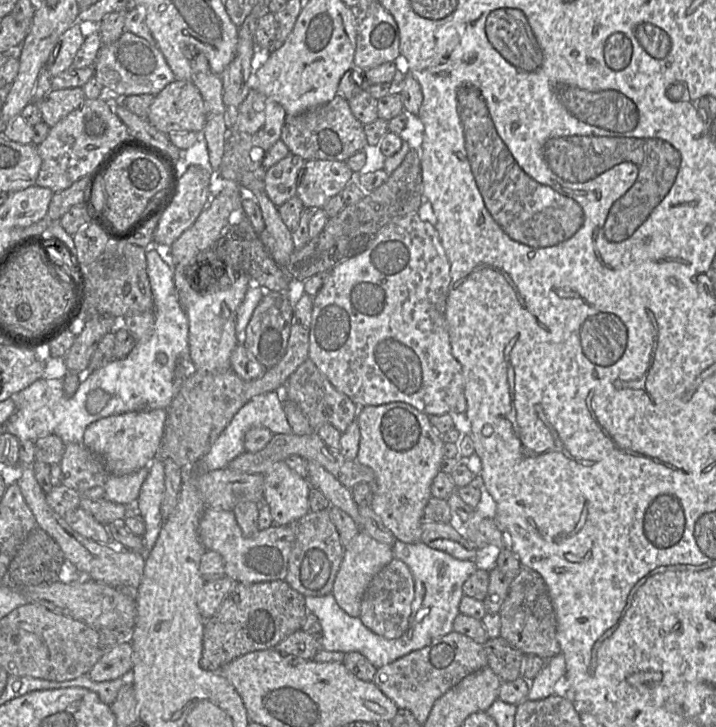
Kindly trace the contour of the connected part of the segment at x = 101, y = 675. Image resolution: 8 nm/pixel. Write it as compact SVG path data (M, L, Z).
M130 642L119 643L105 651L88 676L95 682L128 678L132 664L133 650Z

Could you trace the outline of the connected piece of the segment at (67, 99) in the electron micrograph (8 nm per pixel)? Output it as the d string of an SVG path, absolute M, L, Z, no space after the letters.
M81 87L50 90L36 103L42 121L49 127L54 126L70 112L82 105L85 95Z

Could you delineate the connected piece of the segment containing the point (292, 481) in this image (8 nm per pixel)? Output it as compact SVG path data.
M285 461L276 462L264 473L263 502L270 508L273 524L294 524L310 509L311 486L306 478L295 473Z

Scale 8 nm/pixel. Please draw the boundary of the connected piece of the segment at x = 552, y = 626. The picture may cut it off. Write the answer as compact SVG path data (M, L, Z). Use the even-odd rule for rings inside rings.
M522 567L512 579L500 611L500 637L523 654L535 654L544 660L561 653L556 638L556 619L542 576L529 567Z

